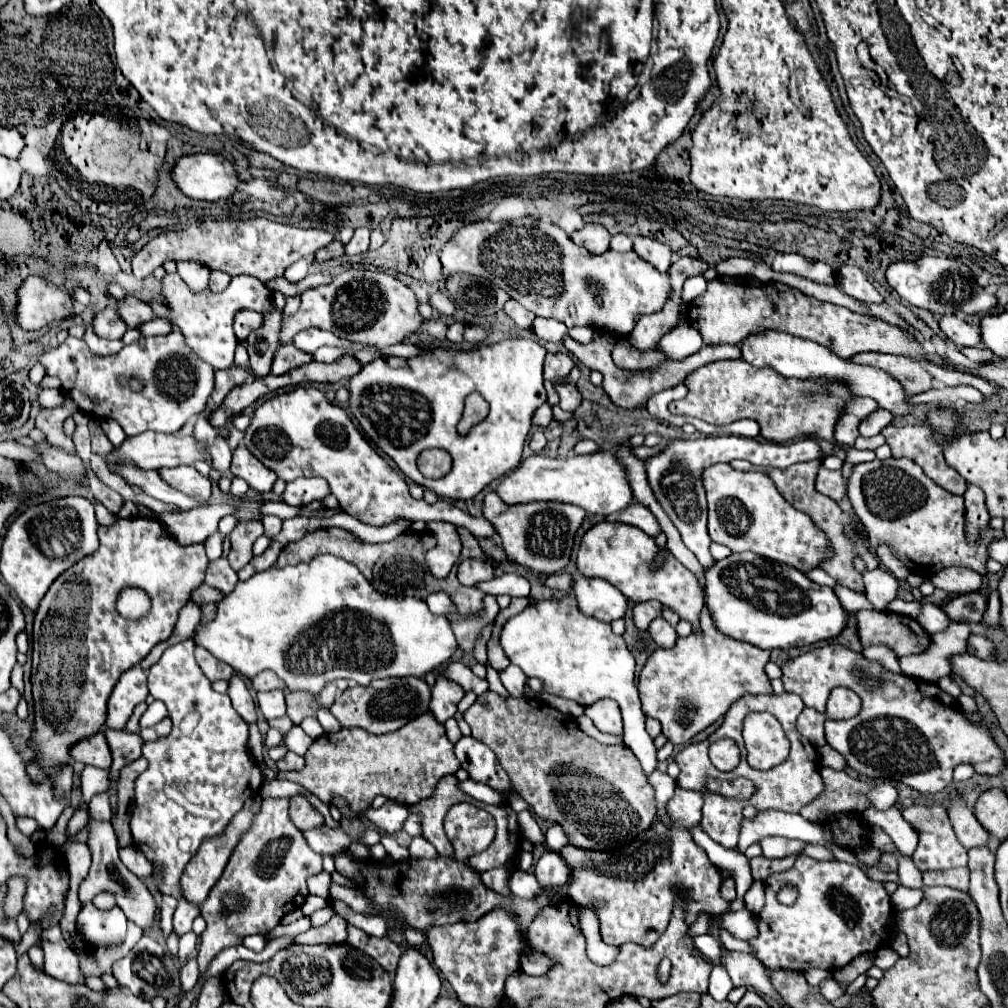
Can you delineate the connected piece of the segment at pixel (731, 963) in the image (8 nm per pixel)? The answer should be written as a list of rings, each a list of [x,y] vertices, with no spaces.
[[[723,951],[719,961],[727,969],[735,987],[741,987],[741,985],[753,987],[753,989],[761,991],[763,995],[767,995],[779,1003],[781,995],[771,987],[771,973],[767,967],[763,967],[763,963],[759,963],[759,959],[755,959],[749,953]]]

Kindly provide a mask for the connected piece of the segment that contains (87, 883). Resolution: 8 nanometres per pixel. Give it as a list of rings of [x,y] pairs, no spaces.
[[[91,821],[91,833],[89,833],[89,841],[87,841],[91,853],[93,853],[93,865],[89,869],[89,875],[81,881],[79,885],[79,901],[81,905],[91,903],[95,895],[99,893],[111,893],[117,901],[117,905],[123,909],[123,913],[127,915],[129,921],[133,921],[135,925],[139,925],[141,929],[149,929],[153,927],[155,919],[157,919],[157,903],[155,897],[151,895],[151,891],[147,889],[147,885],[133,875],[121,861],[117,855],[117,837],[113,833],[113,827],[109,821]]]

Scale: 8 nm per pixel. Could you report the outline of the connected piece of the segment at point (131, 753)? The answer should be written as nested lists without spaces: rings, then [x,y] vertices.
[[[109,727],[105,729],[105,737],[113,753],[113,765],[111,765],[113,785],[109,789],[109,799],[111,799],[111,807],[115,807],[115,781],[117,781],[119,769],[141,757],[143,739],[139,733],[129,733],[125,729],[109,729]]]

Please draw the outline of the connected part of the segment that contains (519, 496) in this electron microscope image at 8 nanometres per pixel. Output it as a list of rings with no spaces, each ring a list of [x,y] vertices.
[[[611,451],[571,455],[565,459],[551,459],[535,453],[523,459],[511,473],[507,473],[495,491],[505,503],[511,505],[529,501],[559,501],[579,505],[591,515],[611,515],[615,511],[627,509],[635,501],[627,471]]]

